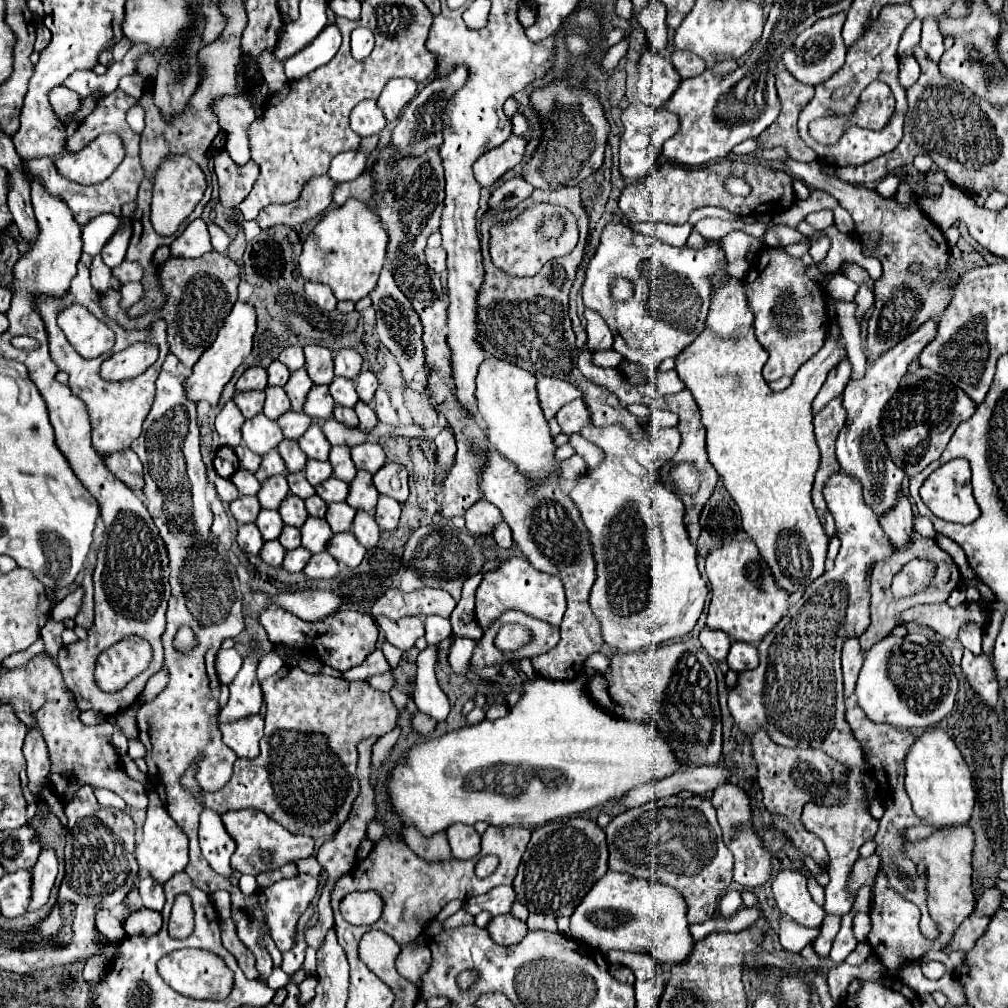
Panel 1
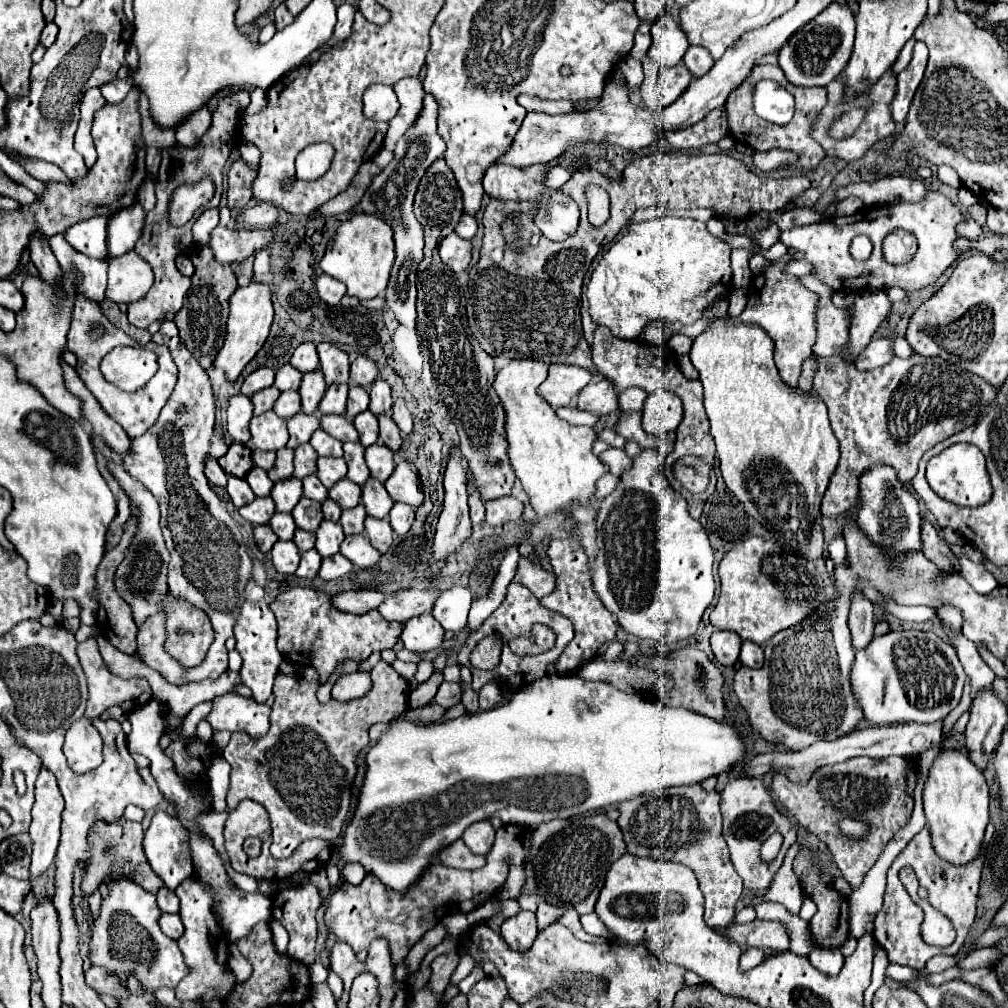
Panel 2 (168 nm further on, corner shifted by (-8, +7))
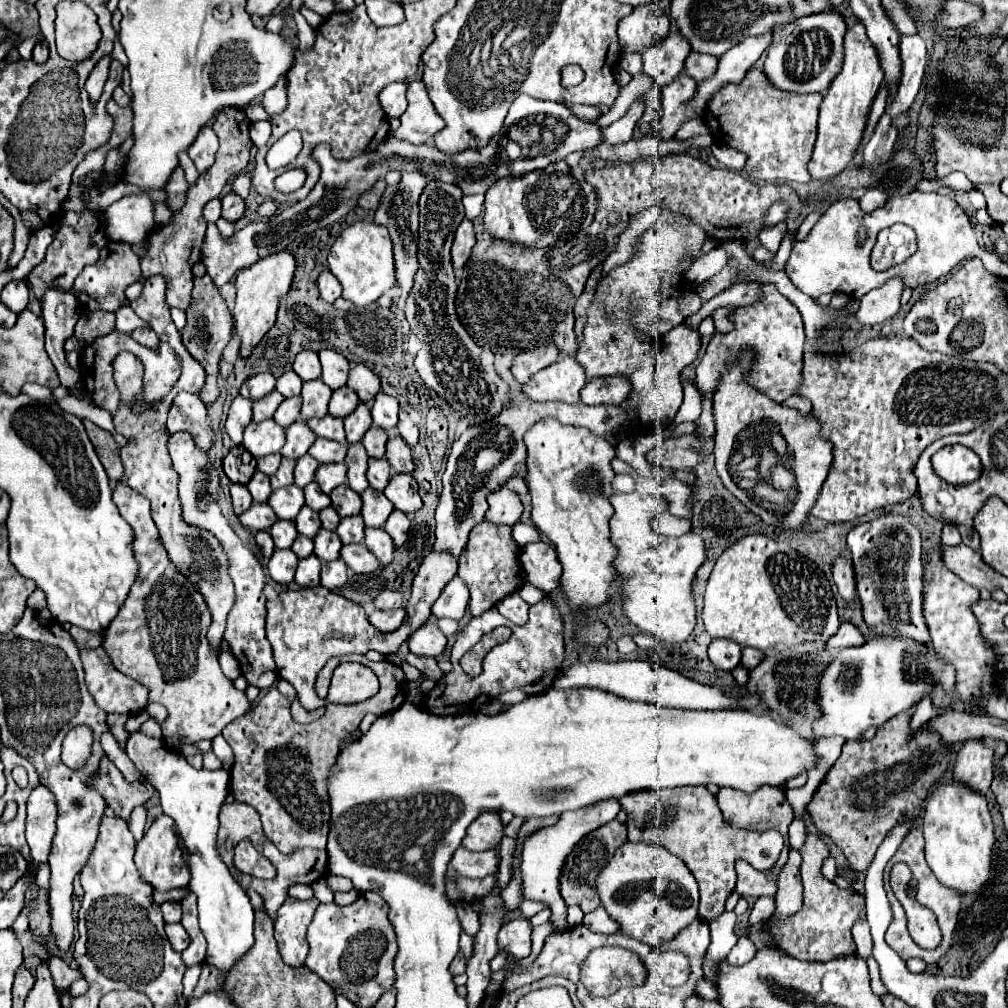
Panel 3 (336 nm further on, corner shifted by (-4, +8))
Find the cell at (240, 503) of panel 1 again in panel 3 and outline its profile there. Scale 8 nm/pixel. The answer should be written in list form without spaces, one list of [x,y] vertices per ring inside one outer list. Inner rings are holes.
[[[253,503],[243,515],[239,515],[239,519],[245,527],[261,531],[261,529],[269,529],[277,521],[277,515],[267,503]]]

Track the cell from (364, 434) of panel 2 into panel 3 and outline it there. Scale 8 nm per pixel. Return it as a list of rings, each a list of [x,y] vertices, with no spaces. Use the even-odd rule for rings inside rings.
[[[369,427],[369,431],[363,435],[363,445],[369,453],[369,457],[383,457],[385,455],[385,443],[387,443],[387,435],[383,429],[377,427]]]

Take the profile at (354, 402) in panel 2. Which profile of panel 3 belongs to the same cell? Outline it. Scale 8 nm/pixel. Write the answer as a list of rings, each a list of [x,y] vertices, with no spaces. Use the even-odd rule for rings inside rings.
[[[361,401],[359,407],[355,407],[355,411],[343,419],[343,423],[345,423],[345,433],[347,433],[347,443],[357,443],[357,441],[361,441],[363,433],[365,433],[365,431],[371,427],[371,423],[373,423],[371,413],[369,413],[369,407]]]

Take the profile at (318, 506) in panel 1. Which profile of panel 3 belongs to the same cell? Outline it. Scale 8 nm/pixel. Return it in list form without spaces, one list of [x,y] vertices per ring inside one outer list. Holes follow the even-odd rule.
[[[325,507],[323,511],[319,511],[319,515],[321,515],[321,523],[323,523],[325,529],[329,529],[329,531],[337,529],[341,517],[339,517],[339,513],[333,507]]]

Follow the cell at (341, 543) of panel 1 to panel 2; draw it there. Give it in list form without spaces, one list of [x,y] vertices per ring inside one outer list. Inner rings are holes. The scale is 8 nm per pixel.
[[[355,534],[355,536],[347,536],[341,544],[341,554],[345,558],[349,558],[355,566],[367,570],[367,568],[373,568],[379,558],[381,558],[381,552],[375,550],[371,546],[371,542],[367,540],[365,534]]]

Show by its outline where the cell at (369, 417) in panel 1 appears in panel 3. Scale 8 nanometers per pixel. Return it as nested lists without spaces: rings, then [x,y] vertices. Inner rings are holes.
[[[389,435],[385,459],[391,463],[391,467],[397,473],[413,473],[415,469],[413,459],[411,459],[411,447],[407,447],[407,443],[403,443],[399,435]]]

